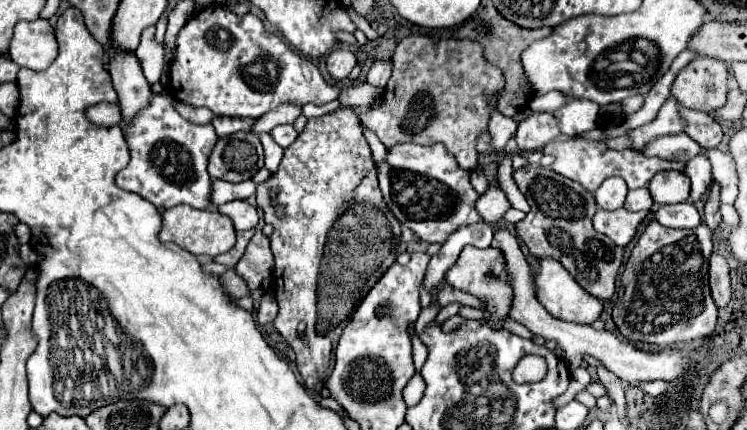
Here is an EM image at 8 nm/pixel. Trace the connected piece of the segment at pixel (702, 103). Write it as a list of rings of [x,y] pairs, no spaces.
[[[693,58],[675,78],[671,94],[685,108],[713,112],[725,104],[727,66],[713,58]]]

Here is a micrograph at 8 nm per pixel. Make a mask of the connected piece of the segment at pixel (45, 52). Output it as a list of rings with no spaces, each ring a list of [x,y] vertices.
[[[49,20],[19,22],[9,46],[9,58],[29,70],[45,70],[57,58],[57,42]]]

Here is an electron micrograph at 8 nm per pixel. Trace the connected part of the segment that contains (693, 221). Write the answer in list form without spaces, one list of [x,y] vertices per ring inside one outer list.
[[[691,202],[667,204],[655,212],[655,220],[667,228],[695,228],[701,224],[701,216]]]

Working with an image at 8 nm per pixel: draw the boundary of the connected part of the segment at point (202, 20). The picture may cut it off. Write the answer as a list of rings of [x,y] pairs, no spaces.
[[[207,6],[199,14],[199,18],[191,18],[185,24],[185,28],[179,30],[177,48],[173,54],[173,62],[169,66],[169,76],[169,92],[175,100],[185,102],[189,106],[205,106],[215,116],[231,118],[259,118],[285,102],[293,102],[299,106],[305,106],[307,102],[325,104],[335,100],[339,88],[345,87],[344,83],[329,86],[307,58],[295,54],[279,36],[269,34],[257,16],[235,16],[225,6]]]

